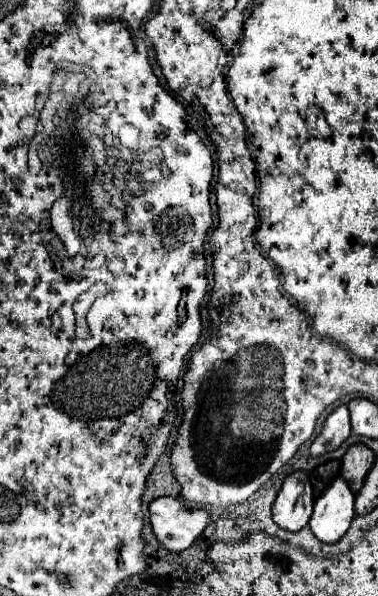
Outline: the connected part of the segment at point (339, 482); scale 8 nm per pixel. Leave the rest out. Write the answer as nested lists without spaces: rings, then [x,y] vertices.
[[[337,476],[313,506],[313,516],[309,520],[311,532],[321,542],[337,542],[349,530],[349,524],[355,516],[353,502],[355,496],[349,490],[347,482],[341,476]]]

